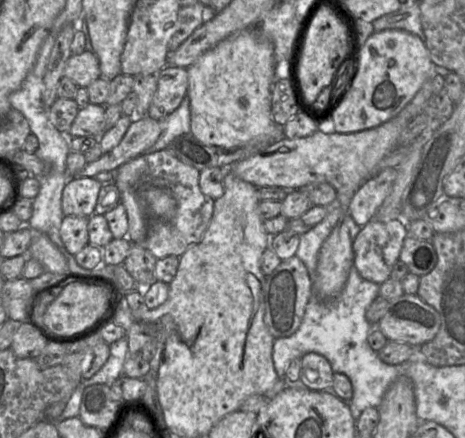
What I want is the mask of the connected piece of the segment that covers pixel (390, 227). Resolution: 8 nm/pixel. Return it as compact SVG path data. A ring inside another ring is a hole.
M373 218L361 227L352 243L353 267L360 276L378 285L390 278L391 270L400 257L403 241L408 235L408 224L402 218L380 221Z

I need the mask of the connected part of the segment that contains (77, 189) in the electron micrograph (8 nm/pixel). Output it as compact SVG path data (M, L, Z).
M71 177L62 194L62 210L65 216L90 217L95 213L102 183L95 177Z

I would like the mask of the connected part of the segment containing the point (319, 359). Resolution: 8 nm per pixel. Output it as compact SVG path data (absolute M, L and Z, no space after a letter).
M314 352L306 353L301 358L299 382L310 390L331 390L333 370L328 360Z

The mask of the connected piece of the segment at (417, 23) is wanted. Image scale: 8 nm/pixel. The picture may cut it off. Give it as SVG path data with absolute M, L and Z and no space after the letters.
M414 2L410 6L403 6L396 12L382 16L374 20L372 23L375 32L387 29L400 29L417 35L425 42L419 2Z

